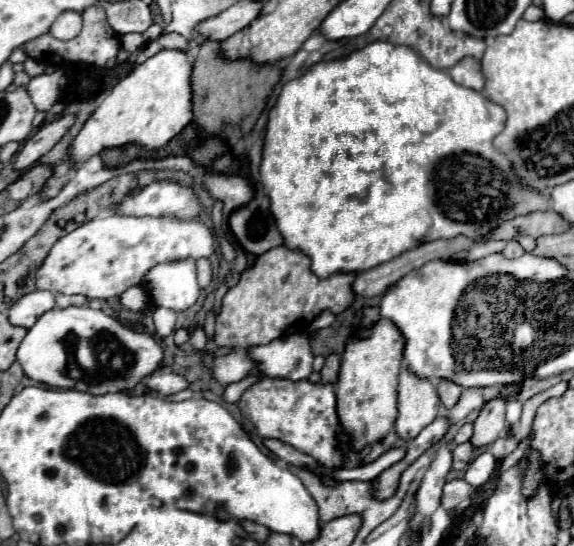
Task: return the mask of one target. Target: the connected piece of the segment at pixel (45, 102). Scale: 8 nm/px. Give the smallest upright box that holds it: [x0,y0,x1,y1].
[27,69,65,111]

